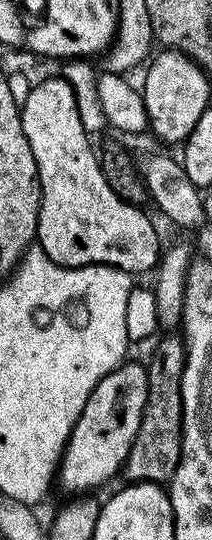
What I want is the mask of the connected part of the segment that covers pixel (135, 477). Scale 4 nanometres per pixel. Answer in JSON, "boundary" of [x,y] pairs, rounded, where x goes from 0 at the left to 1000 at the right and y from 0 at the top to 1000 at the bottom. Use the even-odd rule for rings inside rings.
{"boundary":[[[840,617],[807,619],[750,633],[712,672],[689,672],[693,689],[693,739],[684,763],[665,770],[665,793],[646,793],[646,807],[618,824],[608,844],[590,852],[571,878],[599,883],[604,894],[745,893],[802,894],[811,881],[835,874],[835,859],[863,843],[863,750],[854,748],[854,696],[863,694],[863,665],[873,661],[873,633]]]}

